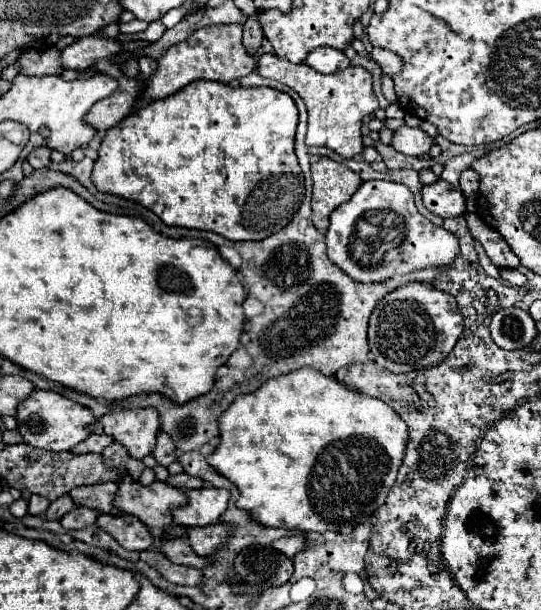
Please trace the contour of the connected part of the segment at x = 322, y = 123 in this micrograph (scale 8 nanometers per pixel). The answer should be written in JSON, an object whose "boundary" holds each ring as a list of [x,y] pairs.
{"boundary":[[[263,54],[259,58],[257,72],[265,78],[273,78],[277,82],[287,84],[303,98],[309,112],[309,128],[305,140],[307,146],[327,146],[343,158],[353,158],[363,154],[365,148],[361,138],[363,118],[371,116],[379,108],[379,100],[373,92],[371,74],[363,66],[349,66],[347,70],[327,76],[315,72],[307,64],[293,64],[275,54]]]}

